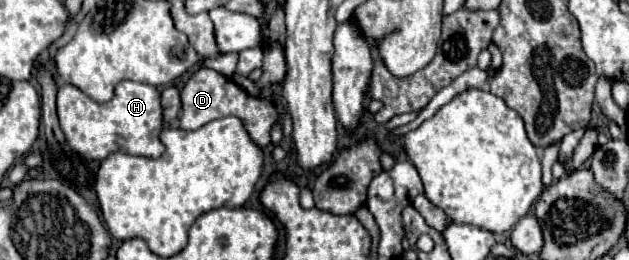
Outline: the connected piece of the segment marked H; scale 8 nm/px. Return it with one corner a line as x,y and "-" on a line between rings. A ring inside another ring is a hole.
124,79
116,85
114,97
108,103
100,105
86,93
82,93
76,85
62,83
58,87
56,105
58,105
60,127
66,135
68,145
88,161
102,161
116,151
124,151
128,155
154,157
154,159
164,153
164,145
160,143
160,131
162,131
160,93
152,85

